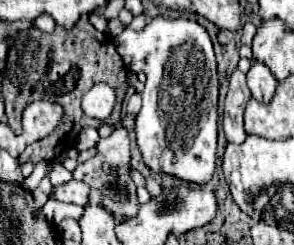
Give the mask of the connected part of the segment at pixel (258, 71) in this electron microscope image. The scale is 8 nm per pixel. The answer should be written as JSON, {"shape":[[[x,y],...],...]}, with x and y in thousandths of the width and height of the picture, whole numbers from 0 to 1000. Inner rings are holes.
{"shape":[[[854,249],[854,282],[840,298],[840,347],[854,363],[854,388],[888,412],[888,420],[915,420],[922,396],[935,388],[935,355],[942,355],[942,322],[935,306],[915,290],[915,273],[901,273],[901,257],[881,249]]]}

